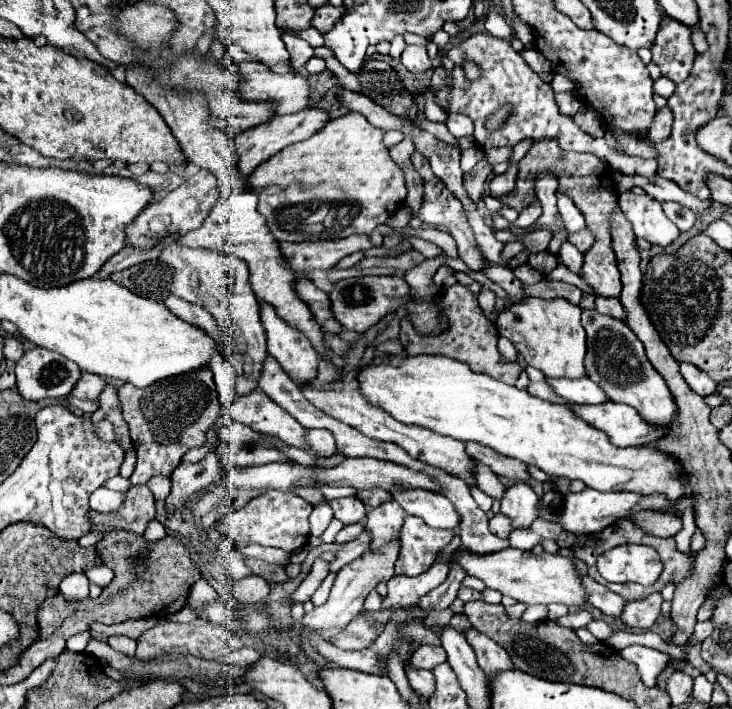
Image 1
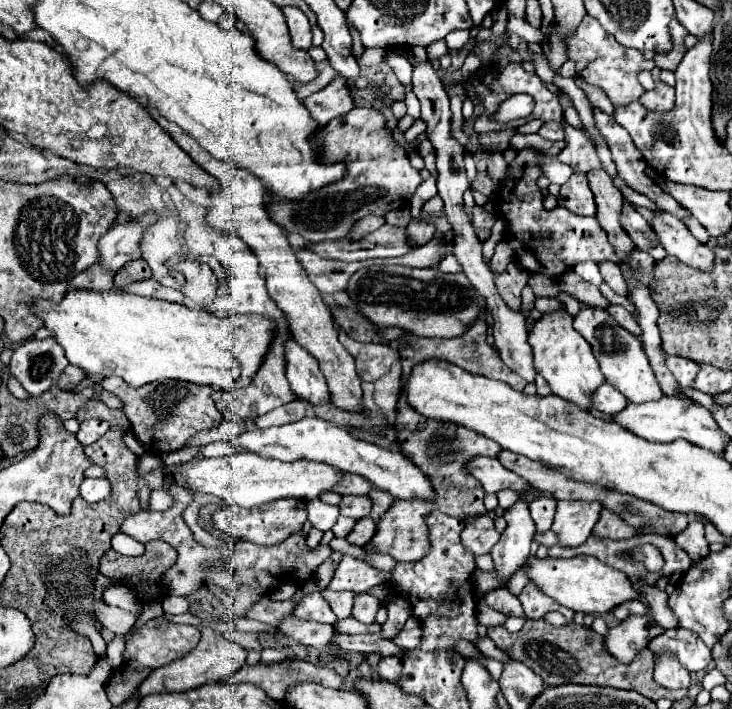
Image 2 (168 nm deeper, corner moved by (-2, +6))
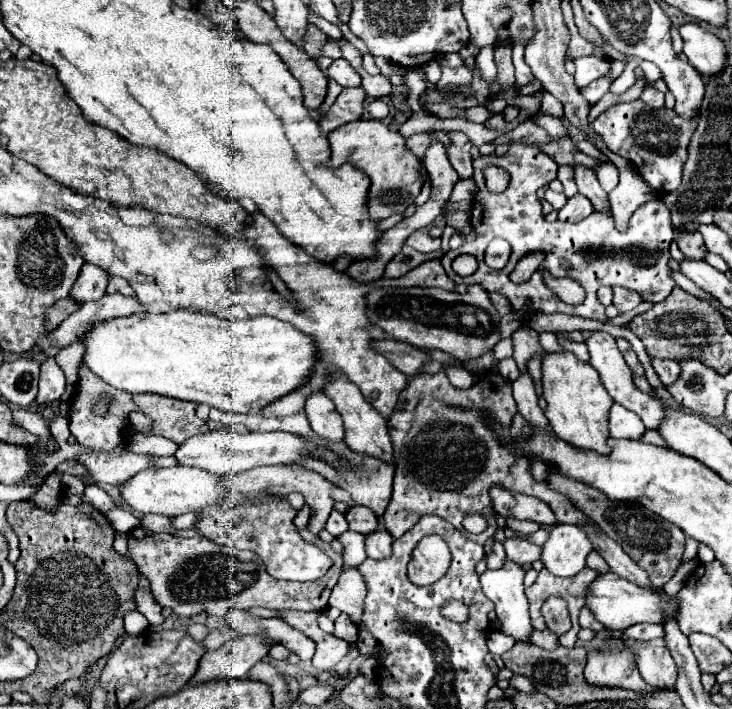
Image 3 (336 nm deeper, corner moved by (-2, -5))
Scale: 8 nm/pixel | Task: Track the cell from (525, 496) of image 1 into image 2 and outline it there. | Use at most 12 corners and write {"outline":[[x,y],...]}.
{"outline":[[524,497],[490,551],[494,571],[474,573],[480,595],[508,587],[526,563],[536,527]]}

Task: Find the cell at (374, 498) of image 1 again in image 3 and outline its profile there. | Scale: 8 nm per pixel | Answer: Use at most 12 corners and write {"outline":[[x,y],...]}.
{"outline":[[262,466],[224,480],[240,492],[300,492],[318,536],[334,484],[304,466]]}

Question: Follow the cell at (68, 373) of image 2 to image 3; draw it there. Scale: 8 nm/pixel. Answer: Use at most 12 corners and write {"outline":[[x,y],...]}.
{"outline":[[54,358],[44,360],[40,406],[56,402],[66,392],[66,376]]}

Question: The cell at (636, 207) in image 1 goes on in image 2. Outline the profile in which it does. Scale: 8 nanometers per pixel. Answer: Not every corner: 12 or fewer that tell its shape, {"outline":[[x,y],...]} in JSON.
{"outline":[[654,213],[662,247],[696,271],[712,271],[714,251],[682,219]]}

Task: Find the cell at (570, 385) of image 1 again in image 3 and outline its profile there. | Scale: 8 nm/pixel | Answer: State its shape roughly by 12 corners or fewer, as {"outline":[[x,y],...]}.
{"outline":[[610,408],[610,436],[638,440],[646,430],[634,412]]}

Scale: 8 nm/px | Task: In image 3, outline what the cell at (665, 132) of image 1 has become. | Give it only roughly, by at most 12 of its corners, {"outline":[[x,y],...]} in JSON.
{"outline":[[654,86],[644,88],[640,100],[656,110],[664,106],[664,94]]}

